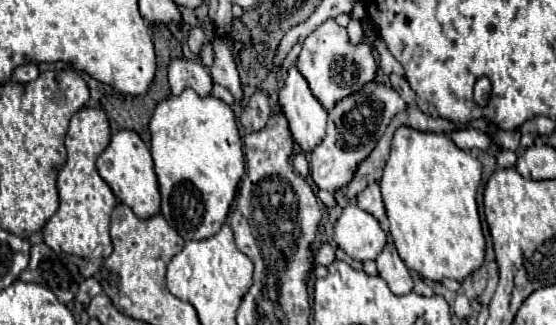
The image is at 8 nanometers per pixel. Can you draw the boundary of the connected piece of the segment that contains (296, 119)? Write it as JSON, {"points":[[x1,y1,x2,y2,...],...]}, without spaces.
{"points":[[291,67,291,81,283,83,279,91,279,105,289,121,289,131,293,141,301,147,303,153,309,153,323,141,323,133,327,127,327,111,313,97,305,77]]}

